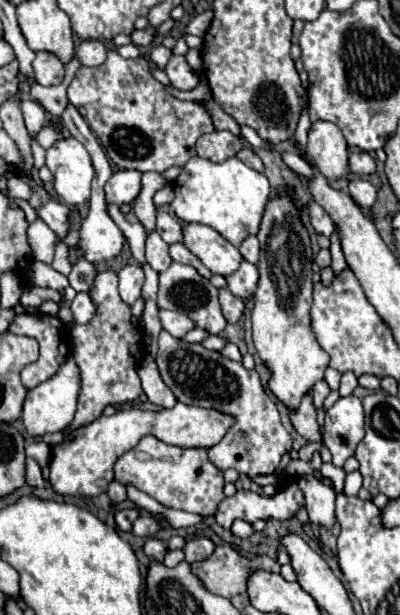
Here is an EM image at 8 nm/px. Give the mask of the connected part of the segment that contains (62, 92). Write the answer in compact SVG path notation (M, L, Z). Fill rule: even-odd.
M74 57L68 65L66 65L66 75L64 75L64 81L56 87L42 87L38 85L36 81L30 81L30 95L34 101L38 101L52 117L62 117L62 113L66 111L68 107L68 99L66 99L66 89L76 73L76 69L80 67L78 59Z

